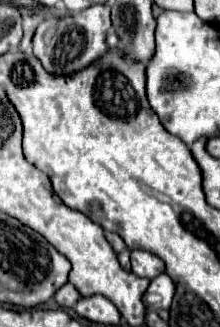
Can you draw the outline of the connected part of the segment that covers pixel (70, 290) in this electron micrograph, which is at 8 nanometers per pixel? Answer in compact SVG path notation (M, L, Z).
M66 283L66 285L54 295L54 299L56 299L56 303L62 305L62 307L74 307L74 305L78 303L78 299L80 299L80 293L74 289L74 285Z

